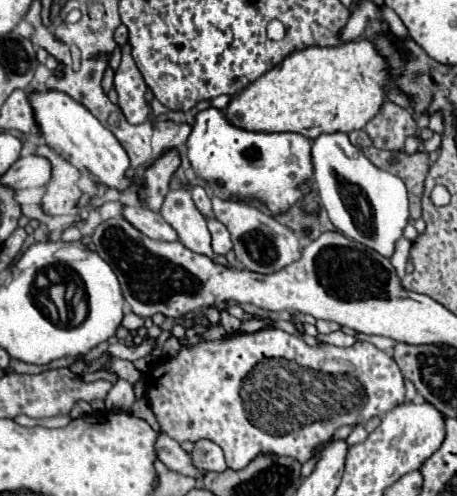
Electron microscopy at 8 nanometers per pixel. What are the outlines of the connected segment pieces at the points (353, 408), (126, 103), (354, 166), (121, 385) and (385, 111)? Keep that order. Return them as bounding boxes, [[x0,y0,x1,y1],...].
[[146,329,406,469],[114,43,150,125],[312,133,408,257],[106,379,136,411],[364,101,416,149]]

